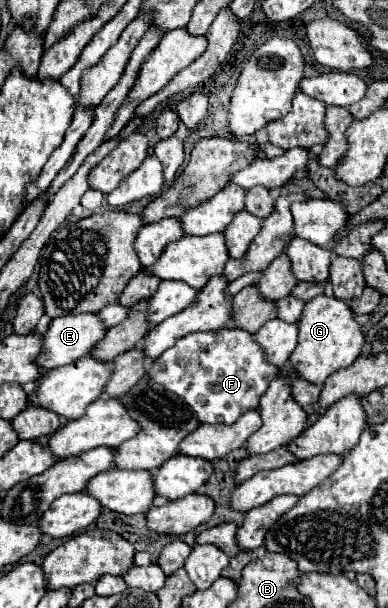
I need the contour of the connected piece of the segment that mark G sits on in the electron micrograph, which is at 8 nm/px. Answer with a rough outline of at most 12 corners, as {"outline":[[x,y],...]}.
{"outline":[[320,294],[296,320],[288,362],[322,386],[362,352],[346,302]]}

